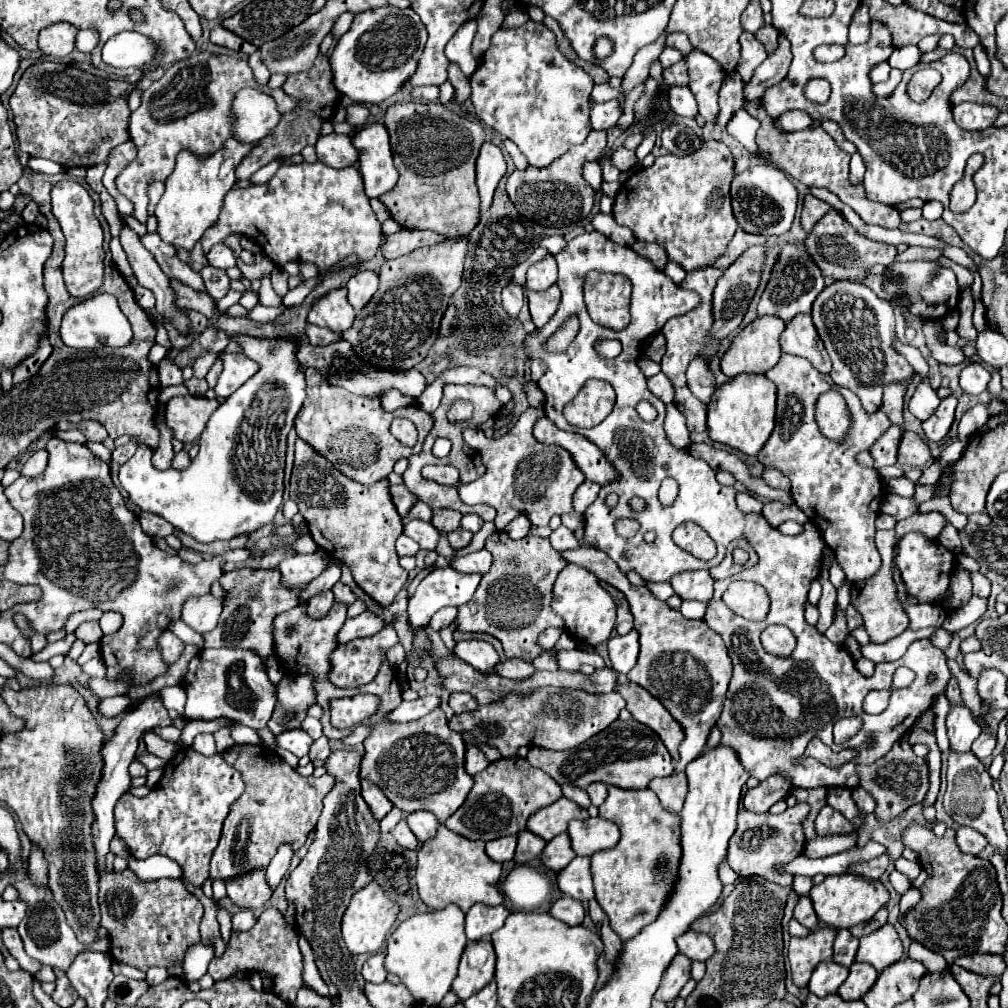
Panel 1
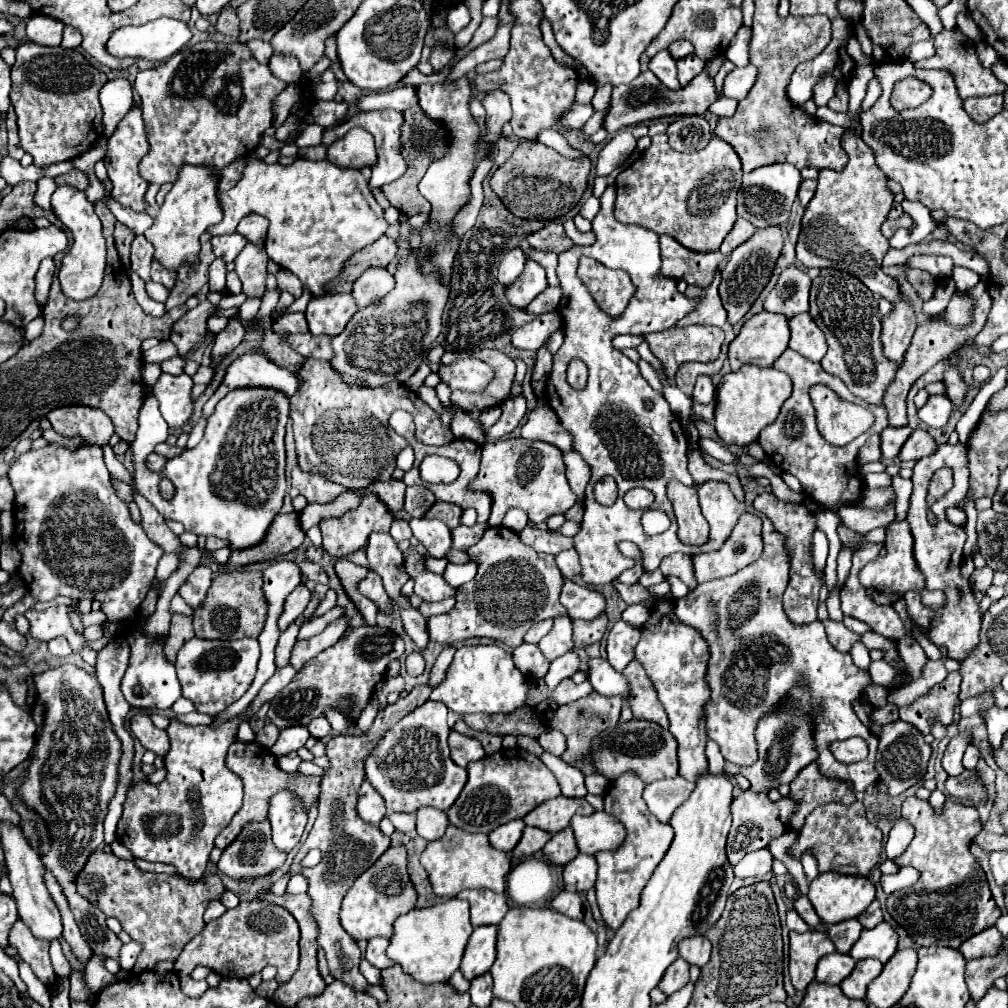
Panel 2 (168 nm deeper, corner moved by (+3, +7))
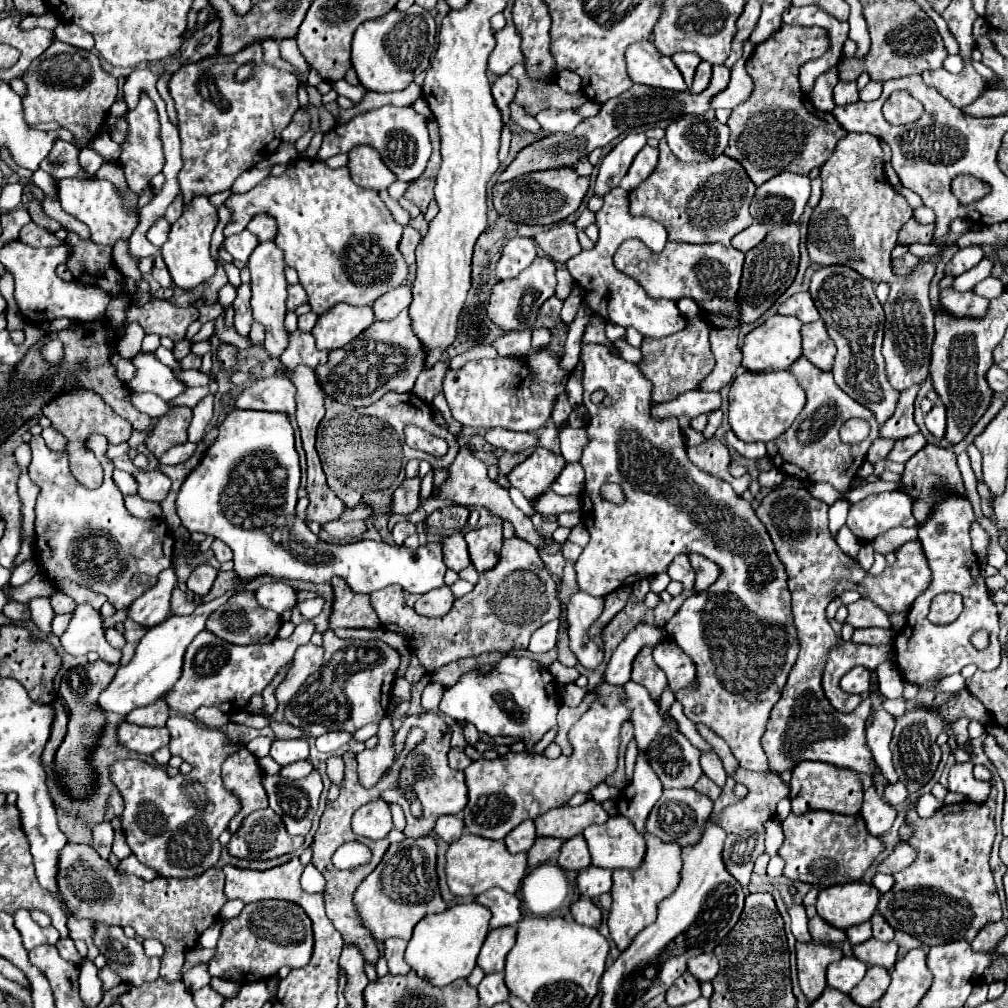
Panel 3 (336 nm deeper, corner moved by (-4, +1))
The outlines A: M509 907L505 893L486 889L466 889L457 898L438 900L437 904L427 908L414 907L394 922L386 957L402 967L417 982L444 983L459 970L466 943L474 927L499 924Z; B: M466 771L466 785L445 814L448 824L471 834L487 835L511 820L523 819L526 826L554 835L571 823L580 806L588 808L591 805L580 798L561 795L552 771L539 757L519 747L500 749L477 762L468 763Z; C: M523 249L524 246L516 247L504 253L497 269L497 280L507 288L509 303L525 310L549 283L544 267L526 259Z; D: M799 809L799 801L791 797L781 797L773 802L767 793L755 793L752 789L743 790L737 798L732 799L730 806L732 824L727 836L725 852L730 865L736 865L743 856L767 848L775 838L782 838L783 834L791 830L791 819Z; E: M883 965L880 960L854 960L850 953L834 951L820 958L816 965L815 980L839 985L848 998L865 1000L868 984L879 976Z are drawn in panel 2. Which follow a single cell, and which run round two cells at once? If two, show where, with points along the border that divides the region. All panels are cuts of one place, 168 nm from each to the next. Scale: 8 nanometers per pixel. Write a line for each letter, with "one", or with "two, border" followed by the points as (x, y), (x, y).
A: two, border (457, 897), (464, 899), (468, 903), (469, 922), (473, 927)
B: two, border (561, 795), (542, 801), (522, 818)
C: two, border (527, 259), (518, 278), (507, 289)
D: one
E: two, border (857, 960), (849, 973), (839, 985)

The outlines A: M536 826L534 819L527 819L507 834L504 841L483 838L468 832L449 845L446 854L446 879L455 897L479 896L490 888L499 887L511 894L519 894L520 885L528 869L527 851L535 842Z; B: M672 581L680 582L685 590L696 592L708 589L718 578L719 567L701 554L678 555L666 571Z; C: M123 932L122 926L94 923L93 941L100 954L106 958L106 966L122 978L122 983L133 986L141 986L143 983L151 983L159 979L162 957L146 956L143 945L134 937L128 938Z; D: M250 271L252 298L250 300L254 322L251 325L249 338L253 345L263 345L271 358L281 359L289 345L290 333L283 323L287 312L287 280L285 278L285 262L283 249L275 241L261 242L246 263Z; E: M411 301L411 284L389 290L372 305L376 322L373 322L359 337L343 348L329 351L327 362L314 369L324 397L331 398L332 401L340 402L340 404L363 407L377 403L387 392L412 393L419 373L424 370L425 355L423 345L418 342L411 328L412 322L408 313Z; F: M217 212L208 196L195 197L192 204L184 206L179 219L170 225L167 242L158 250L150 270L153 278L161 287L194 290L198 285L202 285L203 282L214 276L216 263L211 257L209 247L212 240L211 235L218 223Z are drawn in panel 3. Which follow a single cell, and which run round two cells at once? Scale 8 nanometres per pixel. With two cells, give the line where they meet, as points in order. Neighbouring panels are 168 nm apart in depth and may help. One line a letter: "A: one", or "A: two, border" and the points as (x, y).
A: two, border (504, 841), (504, 845), (512, 853), (521, 851), (525, 853)
B: two, border (688, 555), (688, 562), (694, 572), (694, 588)
C: one
D: two, border (254, 321), (256, 320), (264, 329), (263, 344)
E: two, border (407, 309), (404, 309), (393, 319), (376, 320)
F: two, border (157, 253), (162, 257), (174, 286)

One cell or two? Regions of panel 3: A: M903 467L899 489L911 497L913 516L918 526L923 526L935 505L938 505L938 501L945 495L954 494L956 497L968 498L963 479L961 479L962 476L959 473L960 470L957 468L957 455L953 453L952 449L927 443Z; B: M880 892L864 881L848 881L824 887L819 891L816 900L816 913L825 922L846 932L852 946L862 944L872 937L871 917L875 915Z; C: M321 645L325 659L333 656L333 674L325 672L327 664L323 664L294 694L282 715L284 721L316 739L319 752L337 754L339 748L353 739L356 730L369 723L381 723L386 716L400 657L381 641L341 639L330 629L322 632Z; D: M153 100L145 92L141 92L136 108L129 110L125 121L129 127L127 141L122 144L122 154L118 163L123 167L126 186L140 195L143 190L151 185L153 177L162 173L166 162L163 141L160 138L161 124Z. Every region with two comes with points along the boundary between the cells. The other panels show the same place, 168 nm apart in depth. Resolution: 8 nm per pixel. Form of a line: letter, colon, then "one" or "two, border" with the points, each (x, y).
A: one
B: two, border (870, 921), (866, 920), (856, 923), (843, 930)
C: two, border (352, 734), (333, 730), (323, 733), (316, 739)
D: one

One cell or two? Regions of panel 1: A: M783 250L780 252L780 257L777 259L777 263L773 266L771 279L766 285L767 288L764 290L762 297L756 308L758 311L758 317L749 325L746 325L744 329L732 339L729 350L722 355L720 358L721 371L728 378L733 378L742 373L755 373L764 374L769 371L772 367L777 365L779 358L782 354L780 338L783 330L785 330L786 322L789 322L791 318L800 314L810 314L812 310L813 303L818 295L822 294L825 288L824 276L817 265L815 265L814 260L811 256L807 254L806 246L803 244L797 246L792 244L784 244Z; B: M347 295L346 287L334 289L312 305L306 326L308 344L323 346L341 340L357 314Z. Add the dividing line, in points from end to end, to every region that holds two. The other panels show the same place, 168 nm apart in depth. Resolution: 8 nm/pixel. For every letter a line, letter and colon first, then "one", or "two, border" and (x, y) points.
A: two, border (758, 316), (774, 315), (780, 317), (785, 322)
B: two, border (308, 323), (310, 322), (341, 334)

